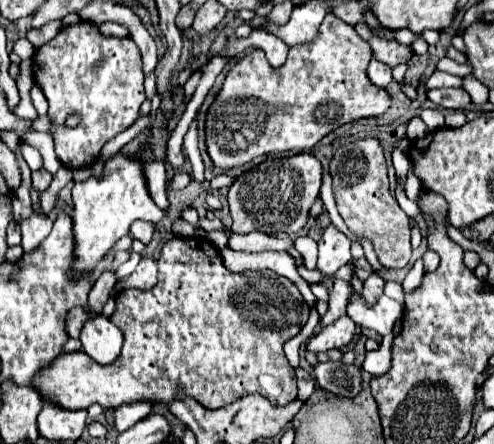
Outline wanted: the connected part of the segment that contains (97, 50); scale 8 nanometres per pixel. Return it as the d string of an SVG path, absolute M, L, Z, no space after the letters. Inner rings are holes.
M80 22L62 26L56 38L36 50L32 62L34 80L48 100L48 116L52 120L50 134L58 160L70 170L92 166L102 146L136 122L140 104L146 98L138 46L132 38L108 38L96 24ZM72 112L82 116L76 128L64 126L66 116Z

